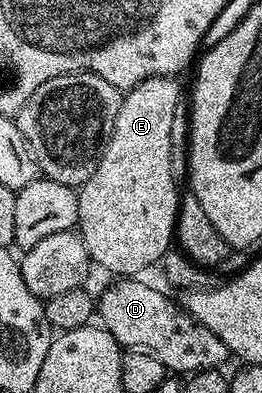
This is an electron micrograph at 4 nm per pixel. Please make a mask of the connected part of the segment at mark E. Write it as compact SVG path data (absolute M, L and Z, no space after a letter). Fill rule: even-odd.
M150 77L122 94L117 111L117 119L113 123L113 135L101 155L101 163L97 163L97 171L89 175L87 182L78 190L79 195L79 223L77 232L83 236L85 247L89 251L92 262L103 269L108 269L115 275L139 275L142 269L154 266L165 255L165 251L172 248L173 238L176 236L176 217L179 213L181 189L175 186L175 169L171 166L171 132L175 129L175 116L179 113L179 85L175 77Z

